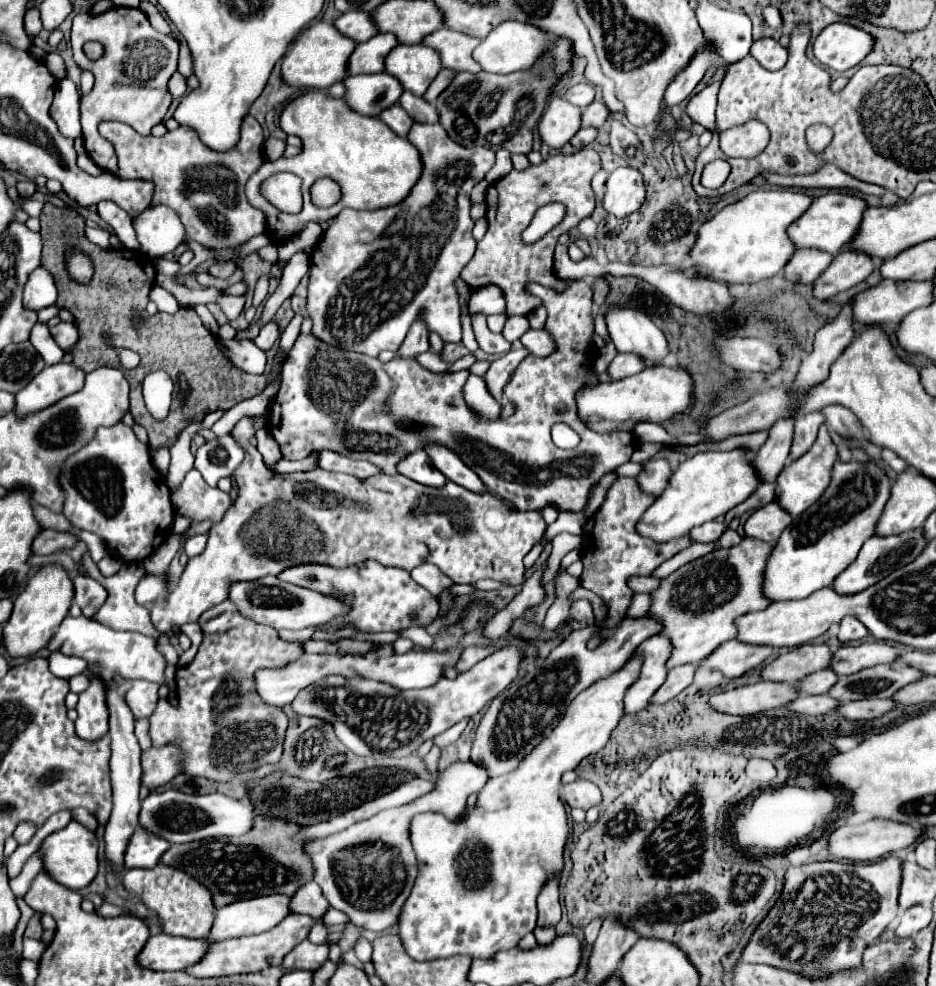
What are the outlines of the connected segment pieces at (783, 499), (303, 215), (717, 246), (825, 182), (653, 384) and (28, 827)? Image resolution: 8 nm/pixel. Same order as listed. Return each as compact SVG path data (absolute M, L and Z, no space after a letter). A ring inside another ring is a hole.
M821 426L819 436L817 436L815 444L809 448L809 452L803 454L801 458L789 462L779 472L777 490L775 490L779 506L783 506L791 516L799 516L803 510L807 510L811 504L815 504L831 480L831 468L835 462L837 462L837 446L833 444L833 440L827 432L827 426Z
M307 90L291 100L279 116L279 126L285 132L301 138L301 152L293 158L281 158L273 162L265 160L245 186L251 206L263 210L267 218L267 236L275 244L301 234L309 222L321 224L333 220L343 208L377 210L399 204L421 176L419 152L415 146L411 146L411 142L407 142L407 138L397 136L381 118L363 116L347 108L343 98L331 98L323 90ZM283 170L295 172L299 178L303 178L303 210L299 214L283 214L259 194L261 182ZM319 178L331 178L341 186L341 200L331 208L317 208L311 200L311 186Z
M755 190L749 192L743 200L725 206L723 210L719 210L709 222L705 222L699 228L699 238L691 250L691 258L697 266L707 268L707 274L719 282L759 282L763 278L771 278L775 274L781 274L783 268L787 266L789 258L795 252L795 244L791 242L791 238L787 236L787 226L791 226L791 222L795 222L799 216L803 216L803 212L811 206L815 198L805 194L805 192L795 192L795 190Z
M825 164L817 172L813 172L809 176L783 176L783 174L761 174L761 176L769 184L777 184L777 186L797 186L797 188L851 188L851 190L859 190L859 192L875 194L875 196L881 196L885 192L881 186L861 182L861 180L845 174L843 170L839 170L833 164Z
M653 366L635 376L611 382L597 384L593 388L583 388L577 394L577 408L581 420L595 432L613 432L613 430L633 430L639 422L665 422L677 414L689 412L693 392L693 378L683 366Z
M21 822L13 833L19 845L28 843L37 831L37 827L30 822Z

